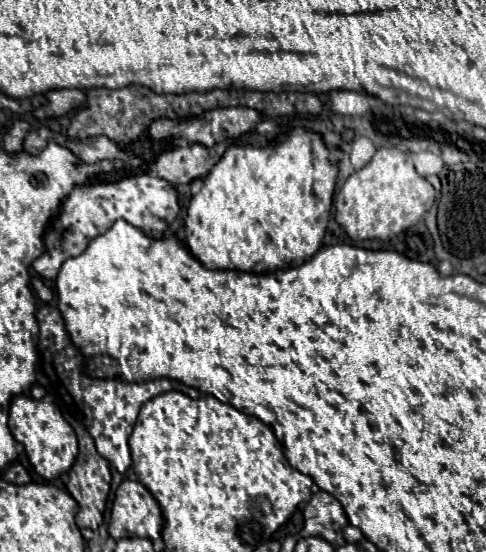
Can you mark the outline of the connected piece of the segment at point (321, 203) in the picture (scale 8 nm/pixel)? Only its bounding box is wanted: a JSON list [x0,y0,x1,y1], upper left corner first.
[184,128,338,274]

